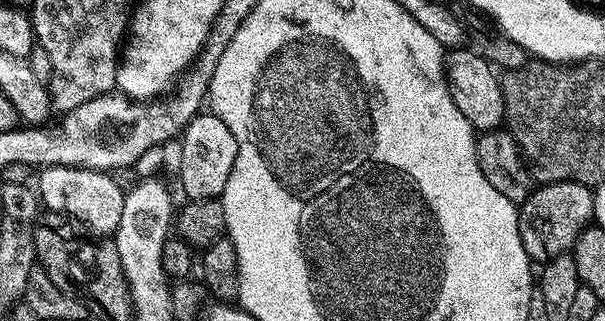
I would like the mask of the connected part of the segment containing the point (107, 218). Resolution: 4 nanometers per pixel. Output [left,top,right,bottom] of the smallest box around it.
[38,166,125,235]

